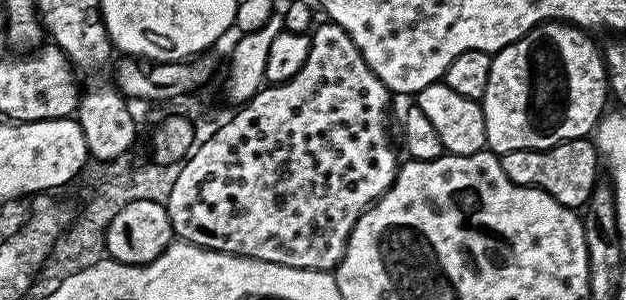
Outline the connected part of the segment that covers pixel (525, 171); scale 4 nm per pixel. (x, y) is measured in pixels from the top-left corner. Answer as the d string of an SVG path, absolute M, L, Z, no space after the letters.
M589 137L563 141L559 145L548 147L547 149L539 149L538 151L515 149L511 153L500 156L500 161L503 165L503 173L511 181L515 181L517 187L538 187L538 189L547 192L551 197L555 197L555 201L559 201L559 205L563 205L564 207L574 209L584 208L591 197L593 188L598 186L599 183L599 179L597 179L597 163L599 167L597 145Z

